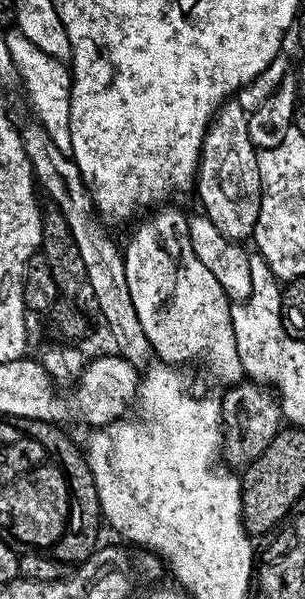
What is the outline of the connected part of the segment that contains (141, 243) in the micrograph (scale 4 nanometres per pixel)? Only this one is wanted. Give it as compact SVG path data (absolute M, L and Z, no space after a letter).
M163 204L158 207L156 214L151 214L135 231L131 234L131 239L128 240L127 246L122 247L123 263L125 264L125 280L129 283L129 296L133 299L133 308L137 311L137 320L141 320L141 329L145 331L145 336L149 340L154 357L159 357L162 363L165 364L180 364L179 362L195 362L200 358L207 365L207 370L219 382L227 382L226 384L238 384L244 381L243 365L241 364L241 356L237 352L237 340L233 336L233 324L231 323L231 308L232 300L227 297L225 288L217 282L212 272L201 264L200 257L193 252L193 244L190 243L188 234L188 215L183 215L177 207L172 204Z

